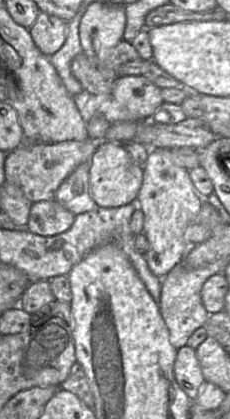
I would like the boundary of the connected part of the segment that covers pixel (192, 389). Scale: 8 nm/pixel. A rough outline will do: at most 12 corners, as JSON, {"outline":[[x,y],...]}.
{"outline":[[179,348],[173,371],[194,400],[206,382],[196,350]]}

